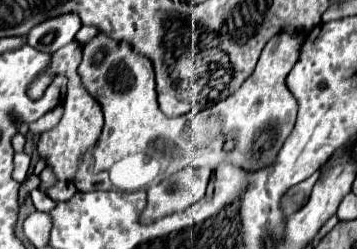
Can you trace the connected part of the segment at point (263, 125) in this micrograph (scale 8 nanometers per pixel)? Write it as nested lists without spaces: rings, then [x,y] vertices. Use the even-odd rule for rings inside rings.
[[[286,31],[278,33],[278,39],[270,39],[266,43],[266,49],[262,49],[254,73],[240,85],[234,95],[220,101],[220,117],[216,111],[212,111],[212,131],[208,129],[206,121],[204,127],[190,123],[188,133],[188,117],[170,119],[160,111],[154,89],[156,83],[152,61],[134,51],[132,45],[114,41],[112,37],[98,33],[92,41],[84,45],[84,57],[78,73],[86,91],[100,103],[104,111],[104,129],[94,149],[90,149],[78,163],[74,175],[76,189],[110,191],[114,185],[108,179],[108,169],[116,161],[130,153],[146,153],[156,157],[162,165],[162,171],[166,175],[174,175],[146,189],[148,205],[140,215],[140,221],[146,225],[174,211],[182,211],[194,201],[200,201],[202,193],[206,193],[210,169],[214,169],[214,165],[222,161],[230,161],[242,169],[264,169],[266,165],[274,163],[274,157],[290,135],[298,113],[298,103],[286,87],[286,75],[298,61],[304,39],[304,33],[290,35]],[[188,165],[194,165],[196,169]]]

